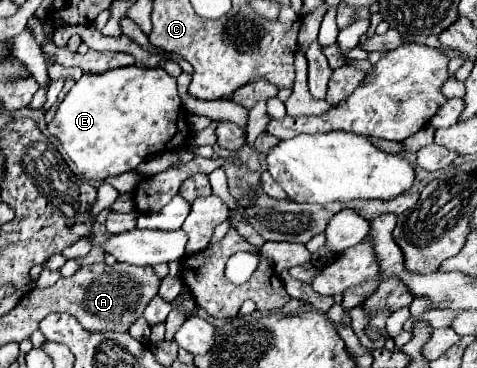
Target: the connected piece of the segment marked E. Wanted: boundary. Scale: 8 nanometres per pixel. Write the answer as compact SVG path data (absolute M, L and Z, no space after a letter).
M124 66L104 74L84 74L58 104L54 120L48 124L52 136L56 136L66 150L68 158L76 164L78 172L86 180L106 180L108 176L134 170L146 156L160 154L166 150L188 150L194 156L212 156L212 146L194 146L186 110L176 90L176 78L162 68L138 68Z

